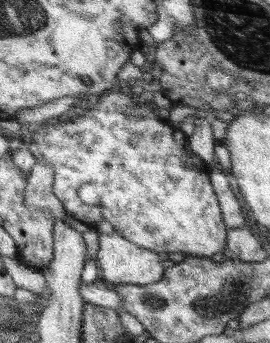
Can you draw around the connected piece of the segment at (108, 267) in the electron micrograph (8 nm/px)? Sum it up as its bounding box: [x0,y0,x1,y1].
[66,218,167,285]

